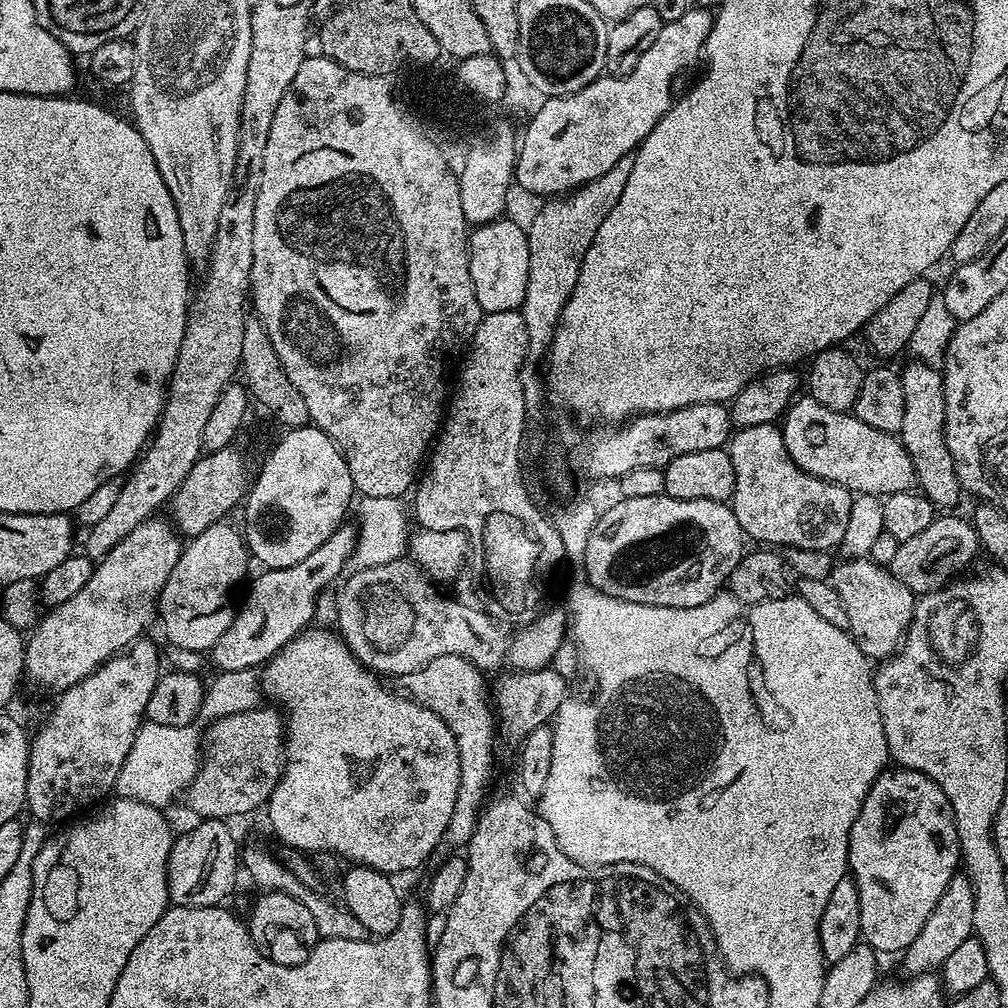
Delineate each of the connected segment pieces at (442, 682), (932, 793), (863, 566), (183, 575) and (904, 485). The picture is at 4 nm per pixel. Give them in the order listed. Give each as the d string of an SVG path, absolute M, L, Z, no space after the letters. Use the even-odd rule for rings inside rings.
M442 654L442 658L434 658L423 664L418 670L397 676L394 680L394 684L397 684L395 687L403 695L415 700L426 710L438 714L438 718L442 718L442 722L446 722L446 726L450 730L450 734L454 734L454 742L458 746L460 789L454 804L454 814L450 814L450 822L444 831L442 844L445 849L447 847L463 849L470 842L470 838L474 834L474 826L489 799L488 787L491 786L492 775L496 772L496 752L492 747L495 746L496 740L498 741L498 721L494 715L494 705L490 699L490 684L487 679L484 681L484 676L485 673L466 658L456 654Z
M899 766L893 769L893 772L881 772L874 786L870 786L862 810L850 830L848 847L850 875L858 886L860 934L863 943L869 944L877 954L903 953L910 942L922 934L926 918L930 918L934 906L938 906L938 898L942 898L942 890L950 886L962 864L958 830L946 794L942 794L926 774Z
M841 559L832 569L830 582L834 590L838 590L838 598L842 598L842 606L846 606L846 618L848 619L847 632L852 640L873 662L883 662L899 649L904 634L912 621L912 612L916 608L917 597L898 578L892 576L891 571L883 564L875 564L873 560Z
M221 522L219 524L215 524L206 530L202 530L202 534L191 537L191 539L181 547L178 562L174 566L174 570L170 570L170 578L166 578L166 586L162 586L158 601L158 620L159 623L164 623L164 636L169 640L169 645L171 645L172 648L181 648L182 650L190 650L191 652L199 652L201 654L207 653L214 646L214 642L218 642L218 638L222 638L222 634L226 634L226 626L230 626L230 622L236 616L237 605L235 603L232 604L232 595L235 594L236 587L238 587L240 583L242 583L241 585L245 583L244 575L248 572L250 553L244 539L243 531L241 531L237 525L235 528L234 525L228 523L229 522Z
M804 394L793 400L792 405L788 407L787 412L785 412L782 417L782 431L784 434L784 445L786 446L786 450L790 454L790 458L794 458L794 462L798 467L802 470L806 470L810 474L814 474L818 478L822 478L826 482L834 482L850 493L883 498L890 494L894 494L895 492L911 492L917 487L914 462L910 462L910 454L906 454L904 444L900 441L899 435L883 432L882 430L874 430L874 426L866 426L866 422L862 422L855 414L830 410L826 406L822 406L822 402L818 402L812 396Z

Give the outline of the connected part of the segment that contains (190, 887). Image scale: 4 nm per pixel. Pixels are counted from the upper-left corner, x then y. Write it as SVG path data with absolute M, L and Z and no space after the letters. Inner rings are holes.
M201 819L189 832L172 841L168 859L168 899L178 908L215 908L236 888L238 846L229 825L222 820Z

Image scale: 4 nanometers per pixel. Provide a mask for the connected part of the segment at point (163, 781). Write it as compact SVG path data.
M145 722L140 725L130 754L126 754L126 762L122 762L122 770L116 779L115 795L126 800L137 800L161 810L167 809L167 804L176 796L176 772L184 772L185 781L191 782L200 766L201 755L202 732L199 727L196 729L196 726L192 724L153 724Z

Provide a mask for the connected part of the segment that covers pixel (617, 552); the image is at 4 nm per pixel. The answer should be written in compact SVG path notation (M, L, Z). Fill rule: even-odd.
M666 495L644 498L620 498L617 504L612 504L608 509L601 511L596 517L596 525L592 527L590 542L586 542L583 575L588 583L593 584L602 594L610 594L610 598L618 598L626 602L638 602L646 606L670 606L671 608L689 608L690 606L702 606L702 602L710 602L727 585L734 566L744 557L746 551L746 537L742 526L738 526L738 518L734 518L731 507L722 500L683 500L682 498L670 498Z

